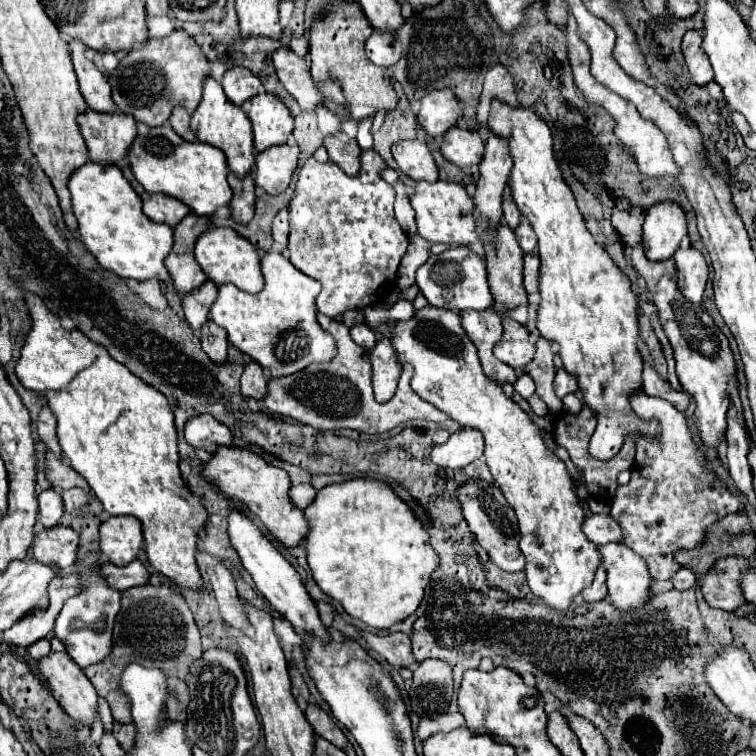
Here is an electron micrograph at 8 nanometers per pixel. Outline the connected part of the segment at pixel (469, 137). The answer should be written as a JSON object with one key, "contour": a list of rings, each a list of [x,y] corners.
{"contour":[[[453,127],[443,135],[443,143],[441,143],[443,157],[461,169],[481,163],[483,151],[485,145],[479,133],[475,131],[463,131],[459,127]]]}

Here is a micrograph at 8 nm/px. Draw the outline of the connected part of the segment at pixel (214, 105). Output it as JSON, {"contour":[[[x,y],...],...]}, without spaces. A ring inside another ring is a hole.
{"contour":[[[207,77],[203,83],[203,99],[201,99],[199,107],[195,109],[195,113],[191,115],[191,129],[199,141],[221,149],[227,157],[229,169],[233,173],[237,173],[239,177],[243,177],[245,173],[249,173],[253,169],[255,153],[253,153],[253,131],[249,125],[249,117],[241,111],[241,107],[233,105],[227,99],[221,83],[215,81],[213,77]]]}

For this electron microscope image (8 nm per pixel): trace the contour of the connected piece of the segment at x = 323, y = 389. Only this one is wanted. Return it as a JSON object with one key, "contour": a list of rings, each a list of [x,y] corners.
{"contour":[[[317,315],[319,325],[329,331],[337,345],[337,355],[329,363],[311,363],[299,373],[281,379],[269,379],[267,395],[263,397],[265,407],[281,417],[291,417],[305,425],[311,425],[319,431],[335,431],[335,429],[355,429],[363,433],[385,433],[395,429],[397,425],[409,419],[425,419],[437,425],[445,423],[449,417],[435,409],[431,403],[423,401],[417,393],[413,393],[409,381],[413,377],[413,369],[409,365],[403,367],[397,393],[387,403],[377,403],[373,399],[371,387],[371,363],[369,353],[355,345],[349,337],[349,327],[337,323],[327,315]]]}

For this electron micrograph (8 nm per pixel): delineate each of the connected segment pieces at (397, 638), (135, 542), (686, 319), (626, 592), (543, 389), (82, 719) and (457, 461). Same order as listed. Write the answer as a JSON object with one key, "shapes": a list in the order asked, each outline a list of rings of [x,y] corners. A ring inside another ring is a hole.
{"shapes":[[[[365,633],[363,635],[367,645],[377,651],[381,657],[385,657],[389,661],[389,665],[393,667],[409,667],[413,665],[413,653],[411,653],[411,641],[409,635],[405,633],[391,633],[385,637],[373,635],[373,633]]],[[[107,517],[101,523],[101,553],[117,567],[131,563],[141,549],[143,535],[135,517]]],[[[625,247],[625,253],[633,259],[635,271],[641,275],[641,279],[645,281],[647,289],[653,295],[653,303],[659,311],[659,321],[661,321],[663,331],[669,337],[671,347],[675,351],[677,377],[683,385],[683,391],[689,393],[697,403],[695,413],[693,413],[693,421],[695,421],[695,427],[699,431],[703,445],[717,449],[721,443],[719,437],[725,435],[725,431],[727,431],[727,445],[729,445],[727,461],[729,461],[731,479],[733,479],[735,487],[739,489],[739,493],[743,493],[749,503],[755,503],[753,475],[751,475],[749,461],[747,461],[749,443],[745,437],[745,427],[741,423],[737,423],[737,419],[735,419],[735,407],[731,405],[731,395],[729,395],[731,393],[729,383],[735,381],[735,387],[739,387],[739,383],[735,379],[737,377],[737,365],[735,365],[733,353],[729,349],[727,337],[713,323],[713,319],[705,313],[705,309],[695,307],[689,301],[685,301],[685,297],[677,289],[677,273],[675,273],[677,269],[675,269],[673,259],[661,261],[661,263],[647,261],[643,247],[635,247],[635,249]],[[729,405],[731,405],[731,409],[729,409]]],[[[605,543],[597,547],[601,565],[607,571],[607,587],[617,609],[641,607],[649,599],[651,577],[645,561],[621,543]]],[[[539,337],[537,341],[537,353],[533,357],[533,363],[527,365],[525,373],[529,373],[537,385],[537,395],[547,403],[549,413],[557,415],[563,409],[561,399],[557,399],[553,391],[553,379],[555,379],[555,365],[553,365],[553,351],[551,343],[545,337]]],[[[49,653],[41,659],[51,693],[65,713],[85,727],[93,727],[99,695],[81,667],[65,653]]],[[[461,429],[449,437],[447,443],[435,445],[431,461],[439,467],[461,469],[483,455],[483,437],[475,429]]]]}

